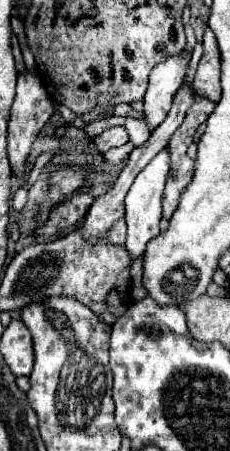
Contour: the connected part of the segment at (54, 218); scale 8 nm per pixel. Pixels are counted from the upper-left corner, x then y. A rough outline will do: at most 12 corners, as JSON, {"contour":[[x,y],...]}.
{"contour":[[78,193],[50,211],[38,233],[54,233],[74,225],[94,201],[92,193]]}

